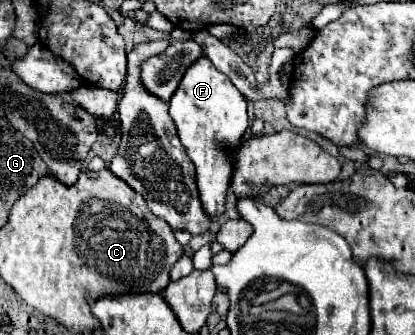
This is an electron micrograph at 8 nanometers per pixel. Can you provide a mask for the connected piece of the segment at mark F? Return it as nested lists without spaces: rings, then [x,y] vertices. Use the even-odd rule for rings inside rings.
[[[202,58],[186,70],[168,104],[170,116],[178,128],[180,142],[196,166],[196,184],[202,208],[210,220],[216,220],[220,214],[224,214],[228,182],[232,174],[230,150],[240,144],[248,128],[246,98],[238,92],[226,74],[216,70],[208,58]]]

